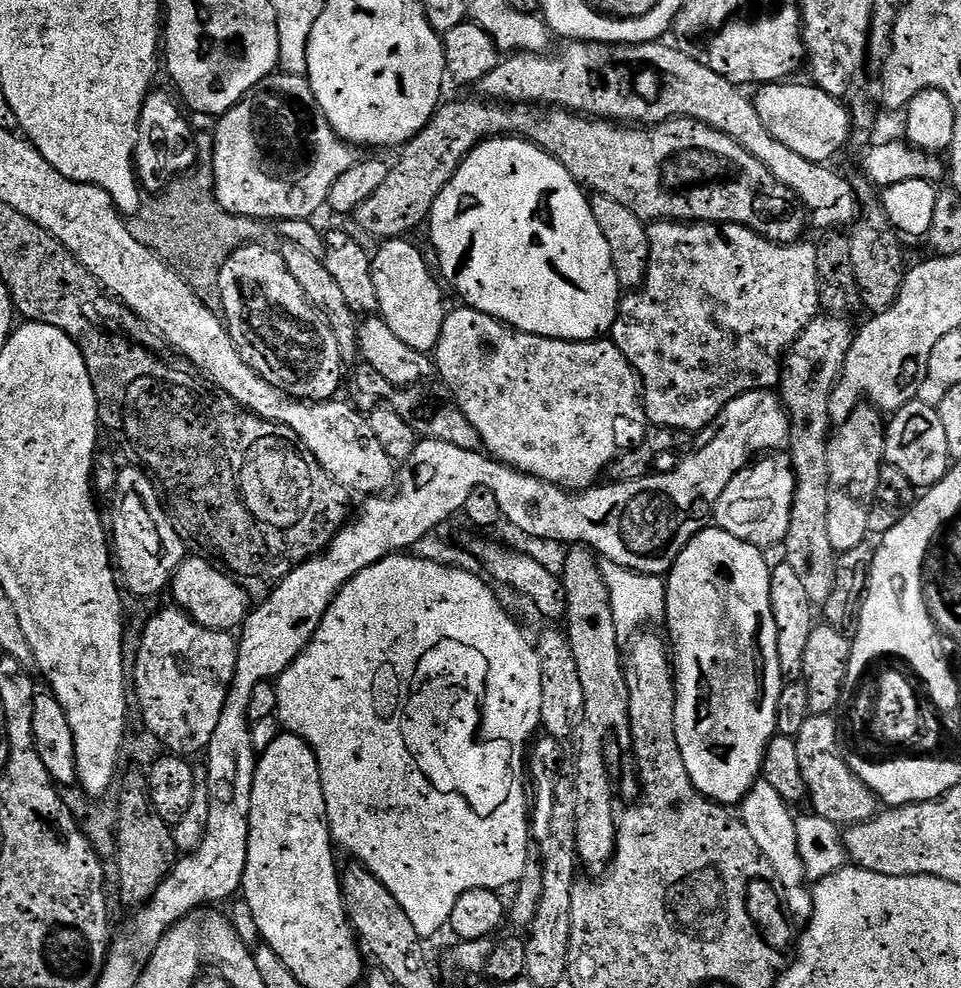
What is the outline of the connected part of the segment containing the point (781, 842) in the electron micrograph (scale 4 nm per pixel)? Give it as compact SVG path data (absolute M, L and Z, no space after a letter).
M760 778L744 795L738 808L738 815L744 821L746 830L750 830L750 838L758 842L758 850L762 850L770 866L774 866L779 887L783 889L782 900L786 905L786 912L797 916L800 922L807 922L812 917L812 888L808 886L804 888L808 872L804 868L802 854L798 852L798 830L793 809L784 801L782 794L778 794L774 786Z

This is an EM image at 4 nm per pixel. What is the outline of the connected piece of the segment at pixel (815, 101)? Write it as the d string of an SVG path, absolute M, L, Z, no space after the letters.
M796 82L761 85L752 100L758 116L778 142L802 155L802 158L816 163L829 163L850 136L854 126L851 113L837 97L826 94L816 85L792 83Z

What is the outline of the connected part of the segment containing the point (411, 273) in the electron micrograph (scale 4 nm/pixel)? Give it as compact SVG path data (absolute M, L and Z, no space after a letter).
M393 238L385 240L379 245L380 249L372 256L372 273L374 274L374 287L378 289L378 302L380 303L379 315L394 330L394 334L410 346L415 352L431 353L435 349L438 338L442 334L445 314L442 308L442 300L445 293L440 290L441 281L428 269L424 256L411 244L408 238Z

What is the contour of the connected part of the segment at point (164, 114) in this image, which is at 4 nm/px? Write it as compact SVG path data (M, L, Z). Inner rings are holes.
M149 91L145 98L138 126L134 164L138 169L141 185L164 184L171 178L172 172L187 173L196 160L196 148L192 145L192 128L188 125L187 118L180 113L181 105L175 99L172 101L166 93L156 91Z

